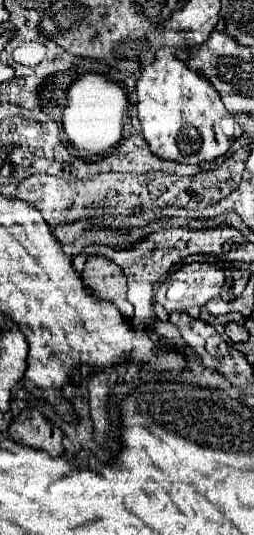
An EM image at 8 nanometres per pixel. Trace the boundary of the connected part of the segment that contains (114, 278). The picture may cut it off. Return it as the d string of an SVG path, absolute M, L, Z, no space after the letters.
M89 257L83 269L83 285L101 301L113 303L119 313L131 321L133 319L133 305L127 303L127 279L121 275L119 267L115 267L109 259L103 257Z

